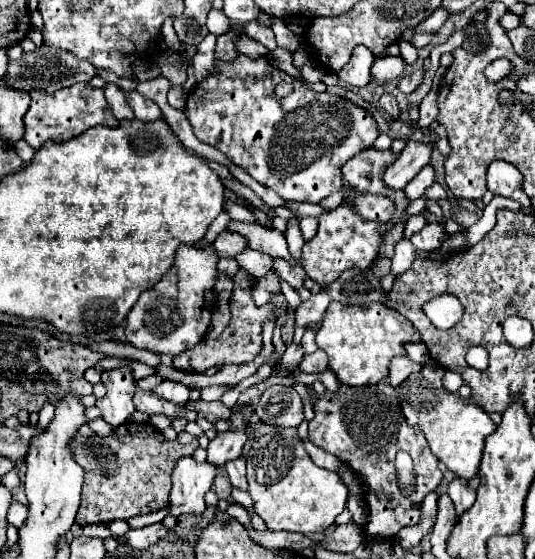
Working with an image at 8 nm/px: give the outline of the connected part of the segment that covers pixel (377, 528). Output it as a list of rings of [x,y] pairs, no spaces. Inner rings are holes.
[[[381,381],[377,385],[365,385],[365,387],[347,387],[341,385],[339,393],[329,393],[325,397],[319,397],[315,403],[315,417],[309,421],[309,439],[311,443],[315,443],[317,447],[333,453],[335,457],[339,457],[345,465],[349,465],[351,471],[359,473],[365,481],[367,487],[367,501],[369,501],[369,521],[365,525],[365,533],[371,537],[381,537],[381,539],[391,539],[393,535],[397,535],[397,531],[405,525],[417,525],[417,521],[421,519],[421,501],[429,491],[435,491],[443,473],[439,469],[439,461],[437,457],[431,453],[429,443],[425,441],[421,429],[409,425],[401,413],[401,405],[399,405],[399,397],[397,391]],[[397,451],[407,451],[413,457],[413,467],[415,467],[415,491],[405,495],[397,483],[397,471],[395,471],[395,453]]]

